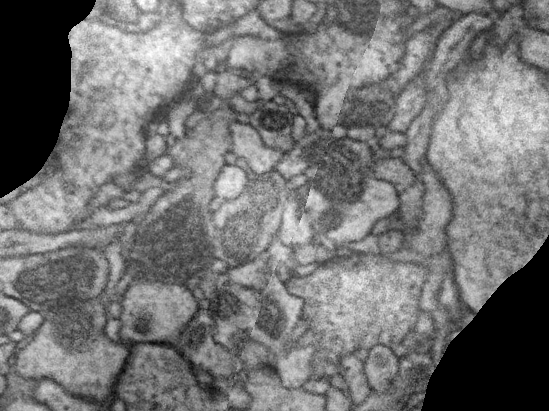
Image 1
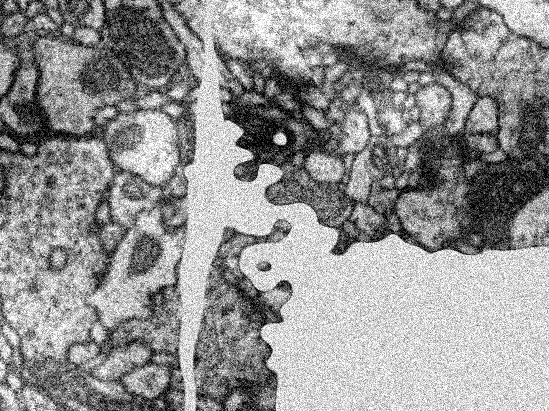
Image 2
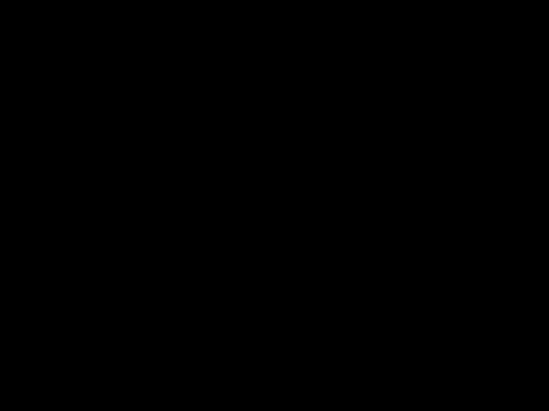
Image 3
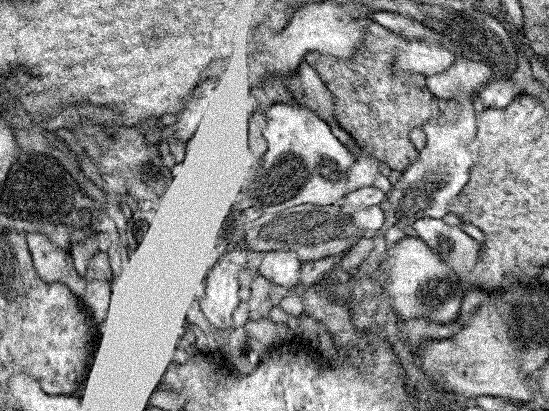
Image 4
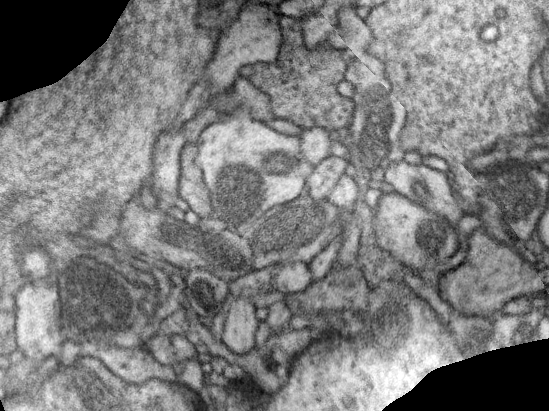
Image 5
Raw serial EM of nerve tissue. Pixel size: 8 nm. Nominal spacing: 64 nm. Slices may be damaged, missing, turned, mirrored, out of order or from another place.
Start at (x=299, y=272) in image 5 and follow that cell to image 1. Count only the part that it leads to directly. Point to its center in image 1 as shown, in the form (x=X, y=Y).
(x=231, y=180)

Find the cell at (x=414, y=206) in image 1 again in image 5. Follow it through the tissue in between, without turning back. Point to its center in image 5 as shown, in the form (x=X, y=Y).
(x=166, y=168)

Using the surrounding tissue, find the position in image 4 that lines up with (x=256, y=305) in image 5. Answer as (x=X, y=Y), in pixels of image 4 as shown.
(x=239, y=283)

